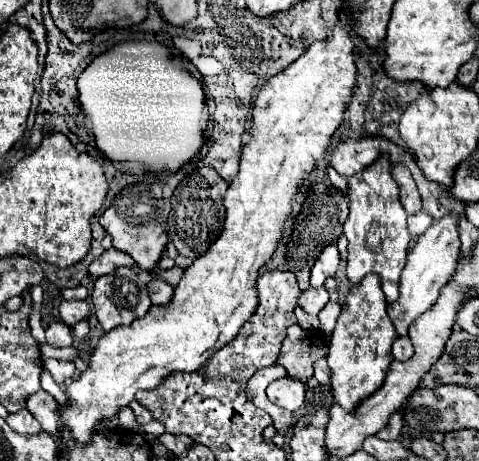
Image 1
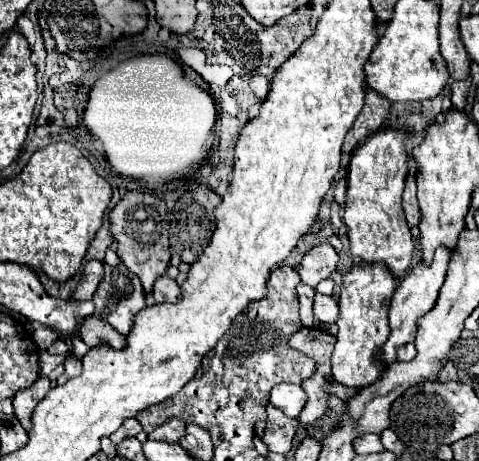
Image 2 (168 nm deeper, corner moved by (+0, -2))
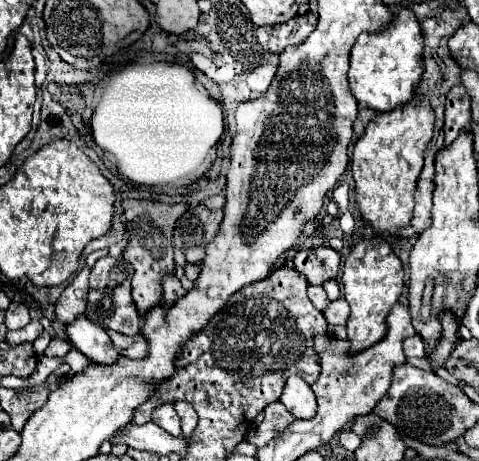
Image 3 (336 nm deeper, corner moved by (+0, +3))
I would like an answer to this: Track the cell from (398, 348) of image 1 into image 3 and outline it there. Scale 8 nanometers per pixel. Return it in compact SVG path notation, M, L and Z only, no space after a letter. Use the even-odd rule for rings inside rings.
M412 335L404 341L404 355L406 357L424 357L424 343L420 341L418 335Z

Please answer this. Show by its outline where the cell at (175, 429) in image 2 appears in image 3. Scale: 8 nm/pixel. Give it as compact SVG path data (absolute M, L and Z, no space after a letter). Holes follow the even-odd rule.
M164 403L164 405L158 405L152 413L152 421L156 425L160 425L164 431L168 431L170 435L174 437L180 437L180 419L174 411L174 405L172 403Z

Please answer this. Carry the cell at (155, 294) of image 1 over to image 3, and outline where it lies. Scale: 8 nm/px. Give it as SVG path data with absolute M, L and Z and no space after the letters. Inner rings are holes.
M168 275L168 277L164 277L164 281L162 281L162 287L164 287L164 305L174 305L180 297L184 297L186 295L186 289L180 285L180 279L176 277L176 275Z

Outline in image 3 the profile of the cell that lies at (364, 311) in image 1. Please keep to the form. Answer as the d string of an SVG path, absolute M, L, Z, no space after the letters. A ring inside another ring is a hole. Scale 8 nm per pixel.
M382 237L362 239L352 247L352 251L344 261L342 283L344 283L344 297L352 309L346 325L348 339L352 343L352 351L362 351L378 343L386 335L386 317L390 309L398 303L404 289L402 261L386 239Z

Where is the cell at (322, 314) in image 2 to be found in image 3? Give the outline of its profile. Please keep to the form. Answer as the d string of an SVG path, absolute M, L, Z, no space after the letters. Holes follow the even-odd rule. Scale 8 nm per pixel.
M340 297L338 301L330 303L330 307L324 311L324 317L330 325L346 325L350 317L350 305L346 303L344 297Z

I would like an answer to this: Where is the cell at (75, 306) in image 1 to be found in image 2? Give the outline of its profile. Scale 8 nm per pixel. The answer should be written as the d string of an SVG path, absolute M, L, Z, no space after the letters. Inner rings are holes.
M94 314L80 320L80 324L78 324L78 336L88 346L100 346L100 344L114 346L114 348L124 346L124 336L120 336L108 322L96 318Z

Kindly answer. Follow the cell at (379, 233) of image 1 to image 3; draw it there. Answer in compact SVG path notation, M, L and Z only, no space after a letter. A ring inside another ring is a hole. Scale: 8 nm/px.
M416 93L408 103L380 113L376 121L370 121L364 135L356 141L352 153L352 175L356 181L358 211L366 223L378 231L396 235L400 227L410 225L414 209L416 179L422 171L424 149L432 139L434 109L428 97Z

